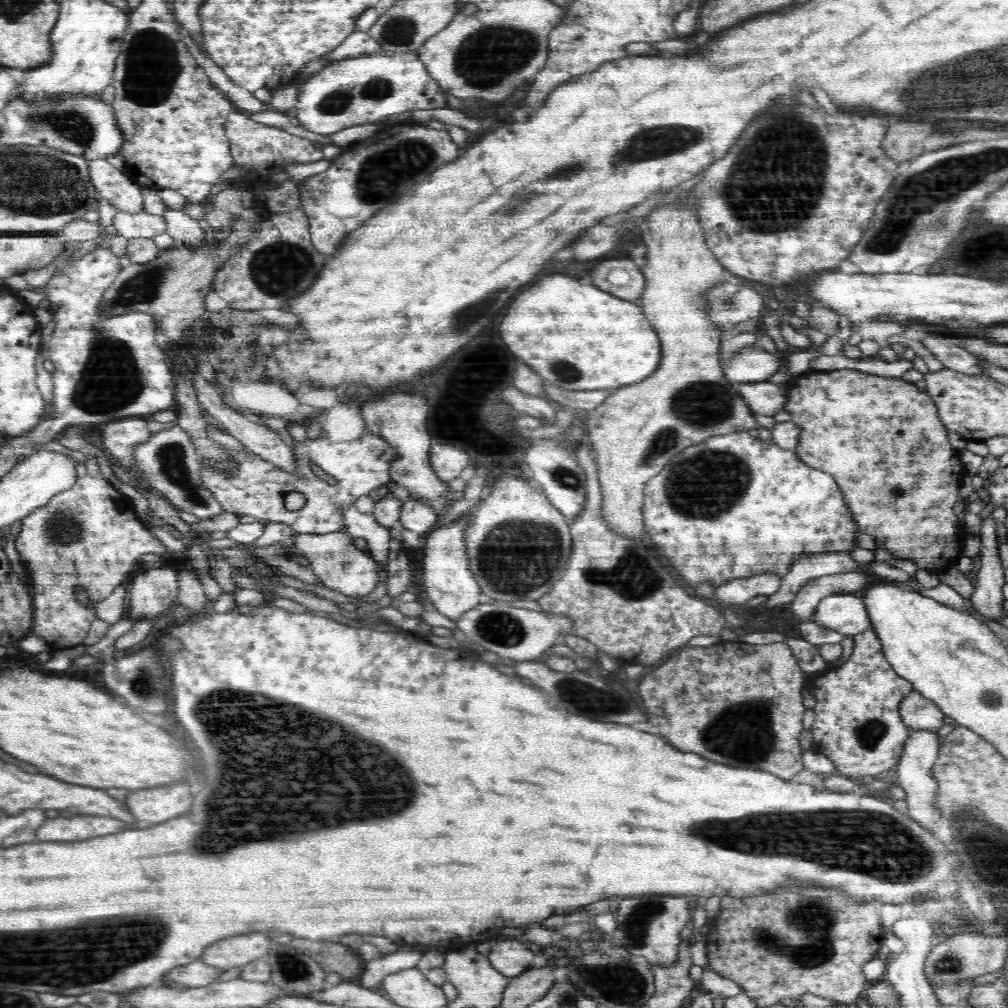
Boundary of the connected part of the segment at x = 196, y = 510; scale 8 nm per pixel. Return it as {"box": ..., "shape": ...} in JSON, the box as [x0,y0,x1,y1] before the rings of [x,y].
{"box":[134,425,225,519],"shape":[[[176,425],[154,433],[148,442],[134,448],[134,459],[142,466],[140,472],[144,474],[148,488],[167,499],[178,511],[192,513],[201,519],[209,519],[225,511],[214,495],[201,484],[198,453],[192,437],[184,429]]]}

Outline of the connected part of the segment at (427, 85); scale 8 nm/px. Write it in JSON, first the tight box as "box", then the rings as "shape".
{"box":[295,48,448,136],"shape":[[[382,48],[379,53],[337,60],[297,87],[295,123],[306,130],[331,136],[350,126],[379,123],[408,110],[448,106],[446,92],[428,72],[416,52]]]}

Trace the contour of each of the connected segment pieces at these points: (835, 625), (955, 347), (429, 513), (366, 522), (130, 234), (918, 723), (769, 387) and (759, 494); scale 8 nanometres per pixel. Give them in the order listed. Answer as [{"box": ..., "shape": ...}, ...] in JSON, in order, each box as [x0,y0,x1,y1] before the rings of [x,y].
[{"box":[812,593,871,637],"shape":[[[836,593],[820,600],[812,622],[854,637],[871,628],[867,603],[860,594]]]},{"box":[922,334,986,376],"shape":[[[931,334],[923,337],[922,344],[934,354],[934,356],[949,369],[967,374],[968,376],[984,376],[986,371],[978,363],[978,358],[973,354],[968,354],[967,350],[960,347],[955,336],[942,336]]]},{"box":[398,495,438,538],"shape":[[[412,495],[401,505],[398,526],[412,538],[428,532],[430,527],[434,526],[435,521],[438,520],[438,514],[435,515],[434,508],[430,503],[420,501]]]},{"box":[343,506,390,570],"shape":[[[351,506],[346,510],[343,531],[353,538],[364,538],[367,552],[374,559],[379,570],[386,570],[389,558],[390,531],[378,524],[373,513],[362,513]]]},{"box":[111,211,166,238],"shape":[[[118,211],[113,217],[113,225],[111,231],[117,232],[122,238],[154,238],[158,234],[166,232],[166,222],[160,215],[152,215],[142,211],[136,214],[129,213],[128,211]]]},{"box":[899,690,944,731],"shape":[[[916,690],[909,691],[899,704],[903,723],[910,729],[938,731],[944,724],[944,713],[929,698],[924,698]]]},{"box":[736,381,788,416],"shape":[[[771,381],[736,384],[744,402],[755,415],[773,416],[782,411],[788,400],[788,388],[780,387]]]},{"box":[643,431,860,587],"shape":[[[746,431],[739,433],[728,433],[720,436],[710,437],[707,441],[700,442],[694,446],[688,446],[680,454],[676,454],[664,470],[660,471],[654,478],[648,480],[644,485],[643,520],[646,524],[645,531],[648,532],[652,544],[656,546],[656,552],[674,568],[674,572],[690,587],[696,587],[702,582],[710,582],[714,586],[720,586],[734,578],[748,578],[756,574],[777,574],[784,576],[792,562],[798,560],[802,554],[822,554],[826,552],[848,552],[856,548],[856,534],[860,534],[860,527],[856,525],[855,515],[844,498],[836,479],[823,470],[818,470],[800,461],[799,455],[792,450],[784,450],[778,446],[771,437],[766,434],[761,438],[754,438]]]}]

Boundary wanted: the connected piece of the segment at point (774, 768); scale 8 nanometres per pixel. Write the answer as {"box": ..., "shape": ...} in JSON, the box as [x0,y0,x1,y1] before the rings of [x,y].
{"box":[639,640,807,780],"shape":[[[722,640],[708,648],[687,644],[639,682],[639,694],[646,702],[646,712],[650,712],[647,716],[650,724],[678,750],[696,752],[720,764],[765,770],[783,779],[792,780],[804,768],[798,735],[803,730],[802,718],[806,710],[800,692],[807,678],[794,655],[790,656],[788,646],[778,642],[766,646],[744,644],[741,640]]]}

